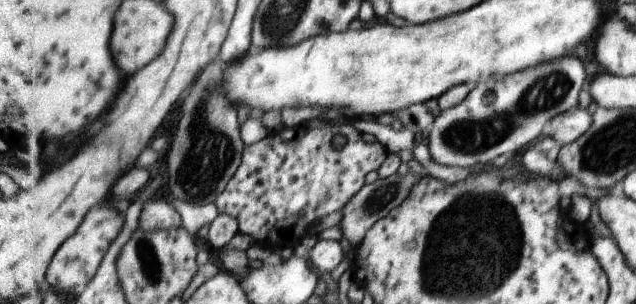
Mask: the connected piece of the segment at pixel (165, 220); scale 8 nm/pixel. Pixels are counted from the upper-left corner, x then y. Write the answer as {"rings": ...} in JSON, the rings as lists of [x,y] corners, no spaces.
{"rings":[[[148,200],[140,217],[141,228],[145,231],[182,227],[182,215],[168,201]]]}

